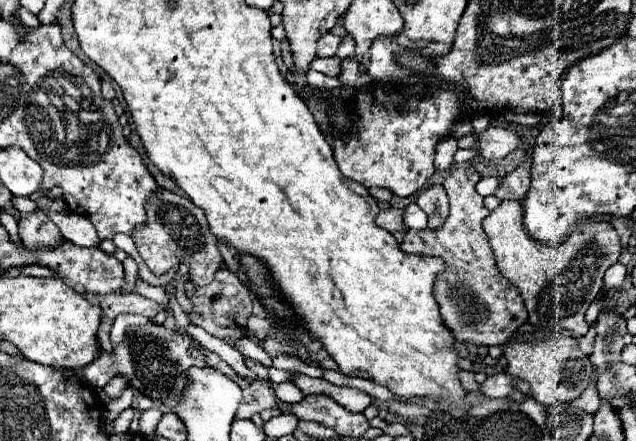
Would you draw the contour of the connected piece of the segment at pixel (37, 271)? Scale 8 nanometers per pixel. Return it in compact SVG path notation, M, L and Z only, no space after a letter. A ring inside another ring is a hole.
M27 265L27 267L21 267L21 273L23 275L33 275L33 277L53 277L55 273L47 267L41 267L41 265Z

